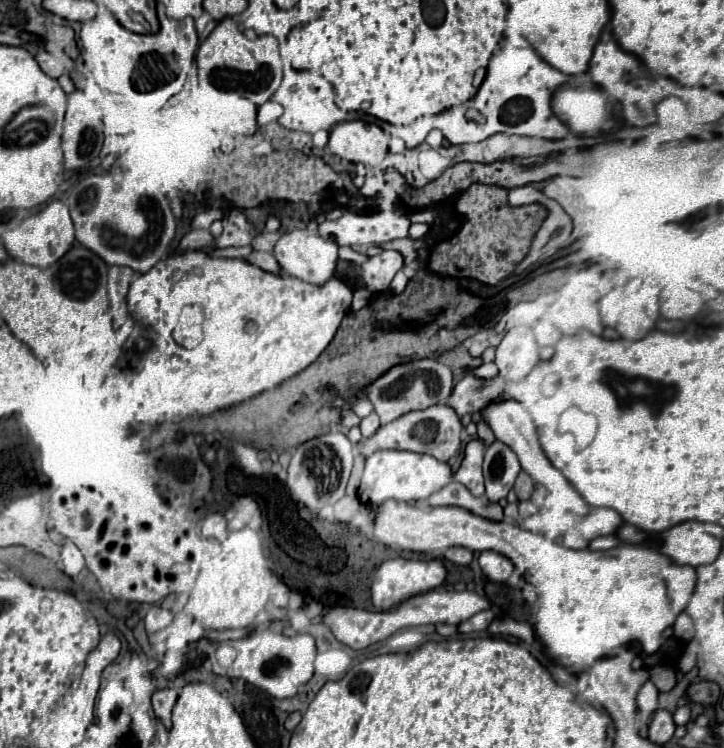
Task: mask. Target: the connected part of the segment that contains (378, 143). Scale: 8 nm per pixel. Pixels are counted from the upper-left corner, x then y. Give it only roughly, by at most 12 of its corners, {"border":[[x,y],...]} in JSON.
{"border":[[347,121],[327,147],[351,163],[377,167],[389,151],[381,127]]}

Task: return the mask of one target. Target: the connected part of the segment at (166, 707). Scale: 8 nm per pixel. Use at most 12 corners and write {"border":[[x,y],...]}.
{"border":[[175,689],[153,693],[153,711],[167,729],[177,699]]}

